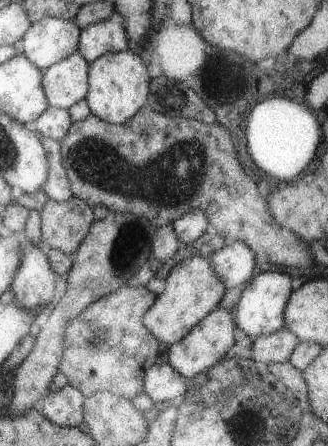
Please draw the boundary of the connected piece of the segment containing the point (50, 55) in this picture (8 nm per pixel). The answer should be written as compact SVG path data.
M44 16L22 37L22 53L44 71L77 49L80 32L74 21Z

